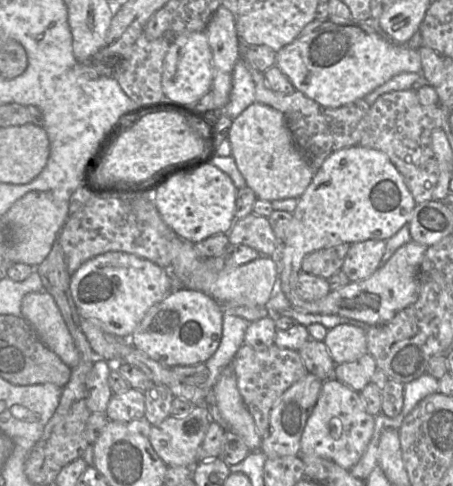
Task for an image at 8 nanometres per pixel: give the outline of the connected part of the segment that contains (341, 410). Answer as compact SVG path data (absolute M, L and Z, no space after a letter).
M332 377L322 383L317 403L301 437L300 455L329 459L349 470L365 452L373 435L374 426L374 416L366 411L365 401L360 392Z

